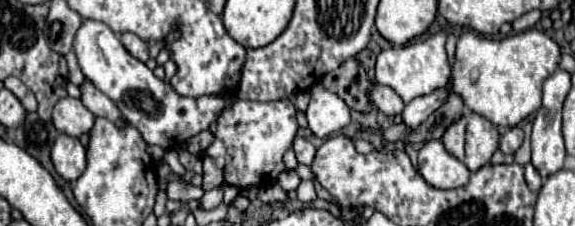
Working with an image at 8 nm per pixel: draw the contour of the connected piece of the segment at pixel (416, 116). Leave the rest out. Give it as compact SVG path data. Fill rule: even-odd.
M539 29L509 35L505 39L487 39L475 33L463 33L457 41L455 65L451 69L451 89L441 87L429 95L417 97L403 109L403 123L407 127L421 125L433 111L437 111L449 93L455 93L463 103L501 127L515 127L541 105L543 81L557 69L559 45Z

